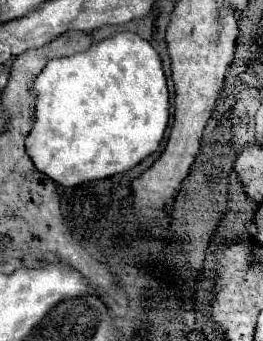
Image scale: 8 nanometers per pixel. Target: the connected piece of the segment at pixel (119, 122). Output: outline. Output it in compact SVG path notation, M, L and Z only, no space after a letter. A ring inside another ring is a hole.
M119 32L81 54L49 60L35 80L35 104L35 124L25 138L27 154L39 172L65 188L131 170L159 148L169 122L169 90L161 58L147 40L133 32Z

